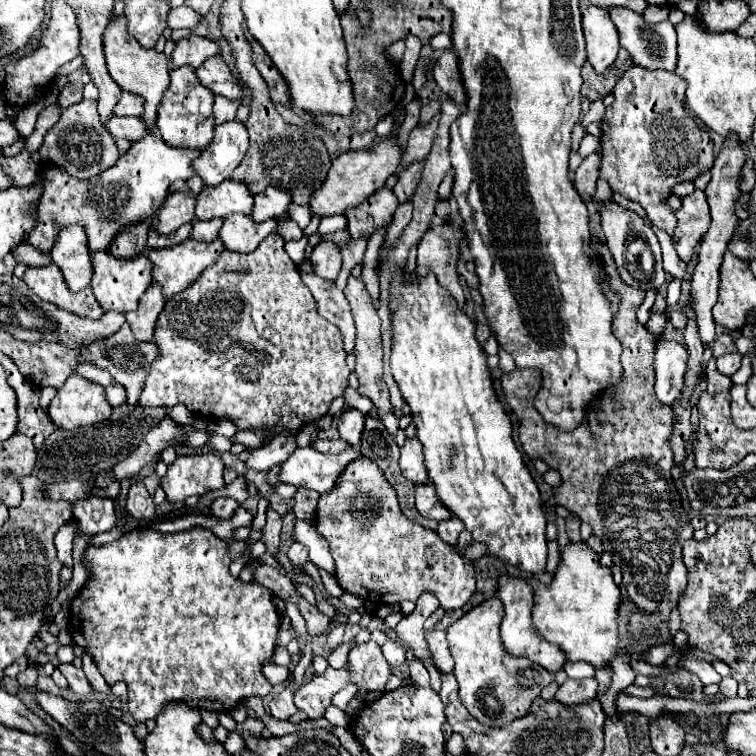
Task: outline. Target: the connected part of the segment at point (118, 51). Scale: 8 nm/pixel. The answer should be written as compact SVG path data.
M125 16L113 20L107 26L103 44L105 44L105 58L107 58L107 68L109 68L111 78L121 86L121 90L127 90L131 94L145 98L145 112L141 120L145 122L149 132L153 132L159 102L163 98L163 92L169 88L169 58L163 52L157 52L155 48L143 48L141 44L137 44L137 40L133 40L127 34Z

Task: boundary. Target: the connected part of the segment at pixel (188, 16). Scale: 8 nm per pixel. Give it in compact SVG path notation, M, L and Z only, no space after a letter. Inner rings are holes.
M179 6L179 8L169 10L169 14L167 14L167 26L169 28L193 28L199 22L199 18L201 18L201 14L193 12L187 6Z

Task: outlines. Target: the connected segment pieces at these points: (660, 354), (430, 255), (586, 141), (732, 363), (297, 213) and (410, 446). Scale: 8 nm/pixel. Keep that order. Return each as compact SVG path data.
M663 340L655 354L655 394L663 404L673 404L681 394L687 366L687 348L677 340Z
M443 224L425 232L417 250L417 276L425 278L429 272L433 272L437 276L437 282L457 300L459 310L463 310L465 296L459 284L459 274L455 270L459 248L453 228L453 224Z
M585 136L580 144L578 153L582 158L587 157L596 151L597 146L600 144L600 140L594 136Z
M731 352L731 354L725 354L721 358L717 358L717 370L725 376L733 376L741 366L741 354L739 352Z
M293 202L289 204L287 214L289 214L289 218L291 218L293 222L299 224L299 228L305 228L305 226L309 224L309 220L311 220L309 208L307 208L307 206L297 206L297 204L293 204Z
M407 438L403 448L401 448L401 458L399 458L399 468L401 474L413 482L413 484L425 484L429 482L429 476L423 466L423 452L421 452L421 442L417 438Z

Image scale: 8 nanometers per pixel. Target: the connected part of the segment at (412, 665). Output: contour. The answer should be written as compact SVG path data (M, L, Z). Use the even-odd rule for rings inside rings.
M417 658L409 662L409 676L411 676L413 684L429 686L429 672L427 672L427 668Z

